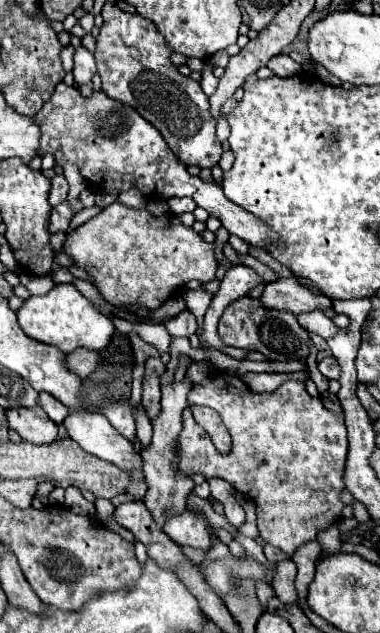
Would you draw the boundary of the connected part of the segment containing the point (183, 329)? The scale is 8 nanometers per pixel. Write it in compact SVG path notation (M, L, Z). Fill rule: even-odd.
M182 310L182 312L176 314L174 318L166 320L164 326L166 326L166 330L168 330L172 336L192 336L192 334L196 334L196 330L198 330L196 316L194 316L190 310Z

